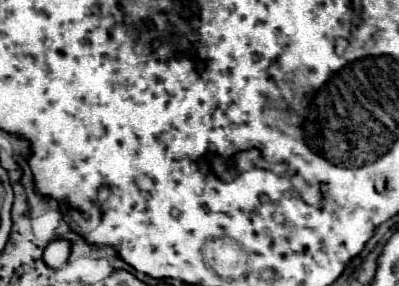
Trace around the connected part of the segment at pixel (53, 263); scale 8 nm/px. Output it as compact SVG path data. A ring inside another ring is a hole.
M61 239L51 241L47 245L47 249L43 251L43 261L51 269L61 269L67 263L67 257L69 257L69 243L61 241Z

